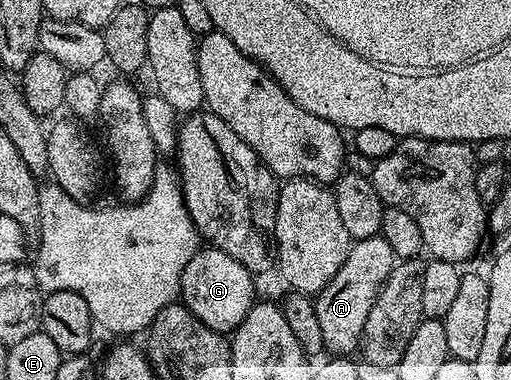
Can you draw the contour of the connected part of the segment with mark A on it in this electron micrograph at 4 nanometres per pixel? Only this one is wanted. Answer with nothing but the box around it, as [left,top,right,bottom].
[315,235,394,357]

